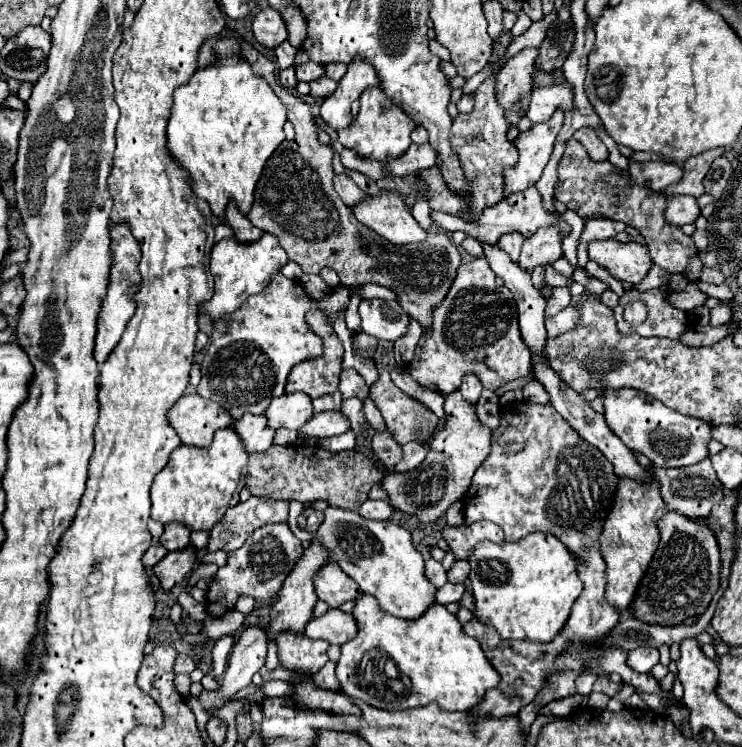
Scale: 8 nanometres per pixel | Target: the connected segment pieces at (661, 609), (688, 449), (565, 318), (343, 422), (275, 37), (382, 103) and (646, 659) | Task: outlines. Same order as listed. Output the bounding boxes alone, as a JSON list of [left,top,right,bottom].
[[630,511,720,625],[604,389,712,467],[545,291,597,337],[300,409,348,437],[252,7,288,49],[338,87,416,159],[628,647,658,673]]

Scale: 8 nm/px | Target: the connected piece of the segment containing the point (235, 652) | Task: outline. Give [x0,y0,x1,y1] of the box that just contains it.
[198,625,266,713]

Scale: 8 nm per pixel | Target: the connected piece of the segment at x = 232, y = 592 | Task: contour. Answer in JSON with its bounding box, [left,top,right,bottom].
[208,523,302,617]

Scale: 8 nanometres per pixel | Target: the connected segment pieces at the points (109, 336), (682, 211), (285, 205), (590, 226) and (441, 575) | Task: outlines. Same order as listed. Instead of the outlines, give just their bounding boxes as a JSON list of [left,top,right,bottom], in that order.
[[94,225,140,363],[666,195,700,227],[242,43,460,331],[578,219,626,267],[426,559,446,587]]

